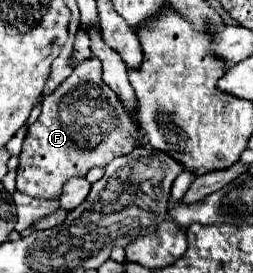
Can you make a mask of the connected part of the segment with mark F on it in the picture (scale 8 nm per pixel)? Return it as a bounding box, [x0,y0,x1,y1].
[17,58,133,200]

